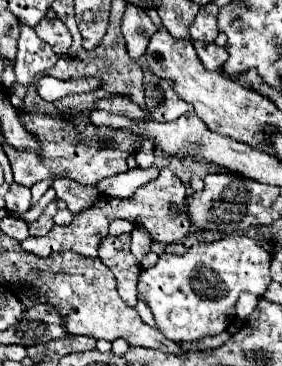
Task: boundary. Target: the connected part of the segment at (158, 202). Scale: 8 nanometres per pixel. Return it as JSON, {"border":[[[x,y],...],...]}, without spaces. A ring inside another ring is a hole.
{"border":[[[162,168],[156,180],[138,188],[130,198],[98,196],[98,200],[92,204],[92,208],[88,208],[80,214],[74,214],[74,220],[68,226],[54,226],[42,238],[24,240],[22,248],[26,252],[38,254],[38,256],[50,256],[54,252],[74,250],[74,252],[80,252],[82,256],[96,258],[96,246],[108,234],[108,226],[116,218],[128,220],[136,226],[144,226],[148,232],[152,232],[152,240],[160,240],[164,244],[182,242],[182,238],[190,230],[190,220],[184,212],[184,200],[186,200],[186,186],[180,182],[180,178],[170,168]],[[172,206],[176,206],[176,210]]]}

